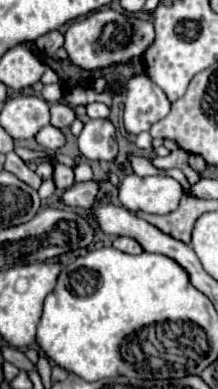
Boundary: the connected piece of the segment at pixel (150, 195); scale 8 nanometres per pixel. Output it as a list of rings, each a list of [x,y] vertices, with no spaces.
[[[126,174],[118,190],[118,200],[124,208],[148,214],[168,214],[178,208],[178,202],[184,196],[182,186],[168,176],[140,178],[136,174]]]

